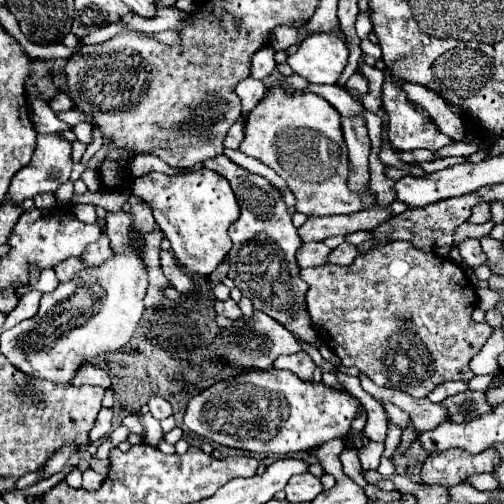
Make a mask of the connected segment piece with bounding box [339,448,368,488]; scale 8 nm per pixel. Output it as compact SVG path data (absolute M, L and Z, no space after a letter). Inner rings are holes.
M345 448L339 458L342 463L343 472L356 484L364 488L368 482L361 474L362 467L358 457L358 450L354 448Z

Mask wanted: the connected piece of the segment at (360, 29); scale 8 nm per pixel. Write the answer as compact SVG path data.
M366 12L366 14L360 14L360 16L356 18L356 34L358 34L358 38L368 38L370 32L372 32L372 26L370 26L368 12Z

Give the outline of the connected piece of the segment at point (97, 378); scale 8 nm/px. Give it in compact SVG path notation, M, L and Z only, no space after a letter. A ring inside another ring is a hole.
M86 364L86 366L82 366L82 370L78 370L78 374L76 374L76 378L74 378L72 384L74 386L90 384L90 386L110 388L110 376L102 368L98 368L94 364Z

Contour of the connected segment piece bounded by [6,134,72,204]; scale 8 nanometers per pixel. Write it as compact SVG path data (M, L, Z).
M40 134L36 150L32 154L32 160L28 162L28 166L24 166L22 170L18 170L14 174L14 178L10 180L10 188L8 188L6 194L12 198L14 204L20 204L22 200L34 198L38 194L56 192L56 188L70 178L70 172L72 172L70 142L66 138L62 138L62 136L58 136L58 134Z

